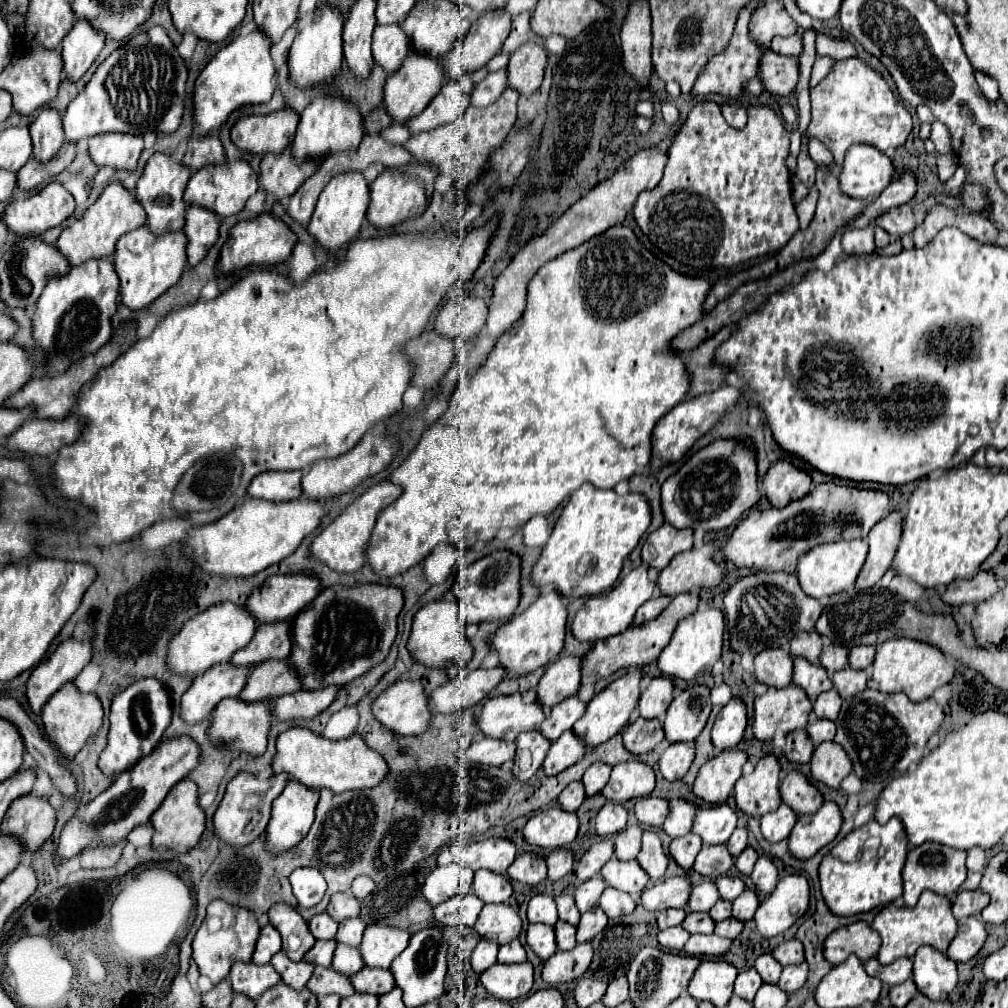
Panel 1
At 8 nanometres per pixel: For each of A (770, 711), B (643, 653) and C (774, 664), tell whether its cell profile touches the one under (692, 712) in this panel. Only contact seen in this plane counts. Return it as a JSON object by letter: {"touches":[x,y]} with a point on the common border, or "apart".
{"A":"apart","B":"apart","C":"apart"}

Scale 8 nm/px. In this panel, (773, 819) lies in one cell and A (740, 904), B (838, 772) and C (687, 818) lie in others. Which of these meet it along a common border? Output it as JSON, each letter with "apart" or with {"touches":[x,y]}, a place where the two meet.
{"A":"apart","B":"apart","C":"apart"}

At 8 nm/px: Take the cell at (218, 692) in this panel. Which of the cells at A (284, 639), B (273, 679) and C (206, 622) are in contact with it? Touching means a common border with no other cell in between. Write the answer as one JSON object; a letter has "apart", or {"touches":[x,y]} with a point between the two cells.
{"A":{"touches":[241,665]},"B":{"touches":[246,682]},"C":{"touches":[211,666]}}

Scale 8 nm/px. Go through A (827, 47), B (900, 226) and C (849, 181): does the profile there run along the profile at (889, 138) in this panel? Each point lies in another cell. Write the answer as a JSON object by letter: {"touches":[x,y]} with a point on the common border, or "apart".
{"A":{"touches":[846,57]},"B":"apart","C":{"touches":[861,143]}}

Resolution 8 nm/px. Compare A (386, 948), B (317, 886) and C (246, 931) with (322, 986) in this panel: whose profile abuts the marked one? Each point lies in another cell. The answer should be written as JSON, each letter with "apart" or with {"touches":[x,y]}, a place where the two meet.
{"A":"apart","B":"apart","C":"apart"}

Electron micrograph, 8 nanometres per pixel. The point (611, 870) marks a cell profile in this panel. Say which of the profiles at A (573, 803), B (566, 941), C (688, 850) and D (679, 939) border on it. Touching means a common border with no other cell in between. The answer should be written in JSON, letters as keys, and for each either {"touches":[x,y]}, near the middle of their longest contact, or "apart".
{"A":"apart","B":"apart","C":"apart","D":"apart"}

